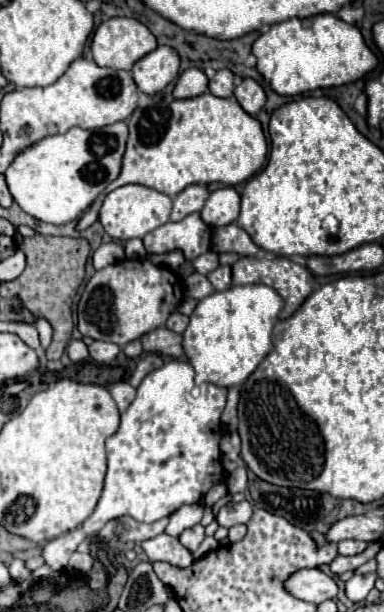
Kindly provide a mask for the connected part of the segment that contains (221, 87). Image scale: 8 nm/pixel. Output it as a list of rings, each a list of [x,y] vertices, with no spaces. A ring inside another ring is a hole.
[[[222,69],[216,73],[216,77],[210,81],[210,93],[224,99],[234,95],[234,75],[230,69]]]

